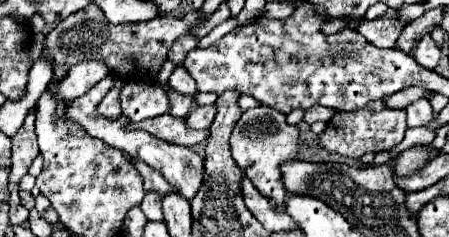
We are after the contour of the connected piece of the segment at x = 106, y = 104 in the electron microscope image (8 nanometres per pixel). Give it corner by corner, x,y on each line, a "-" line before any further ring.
115,78
115,86
109,90
109,94
97,106
97,112
107,120
117,120
121,116
121,106
119,106
119,90
121,90
121,86
123,86
123,80

